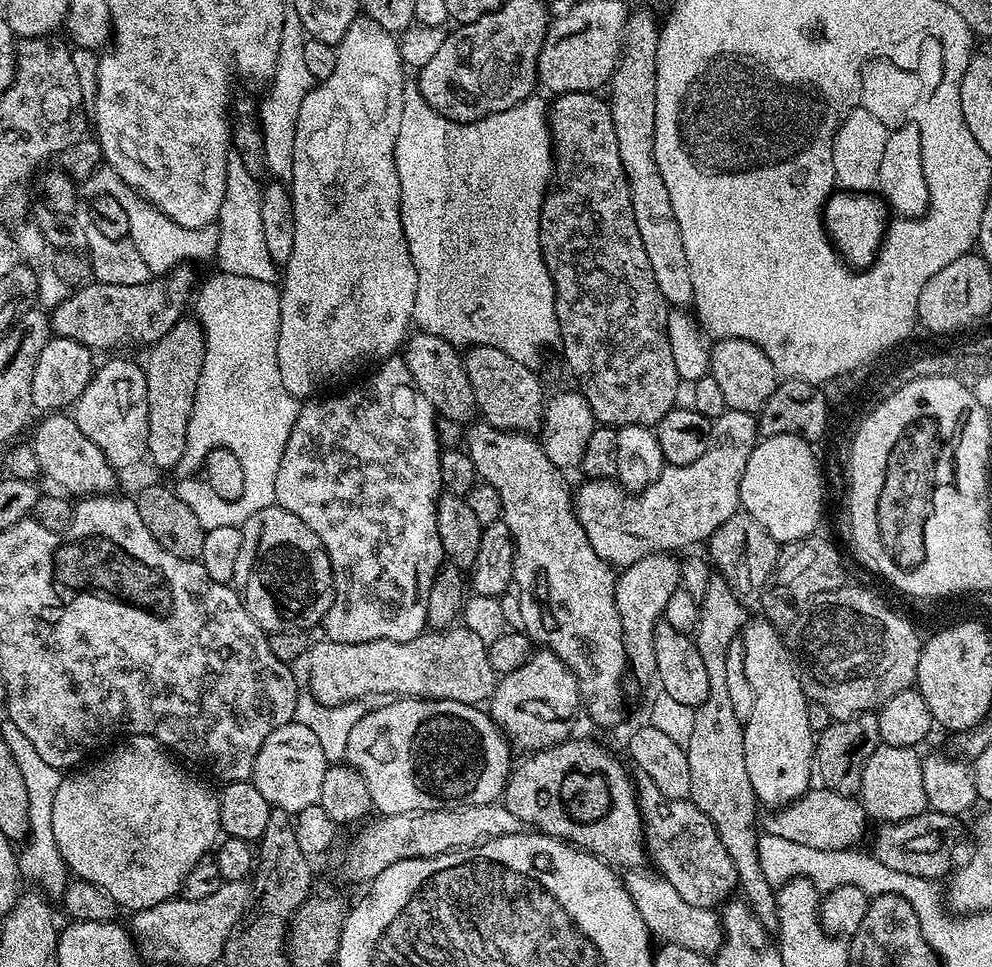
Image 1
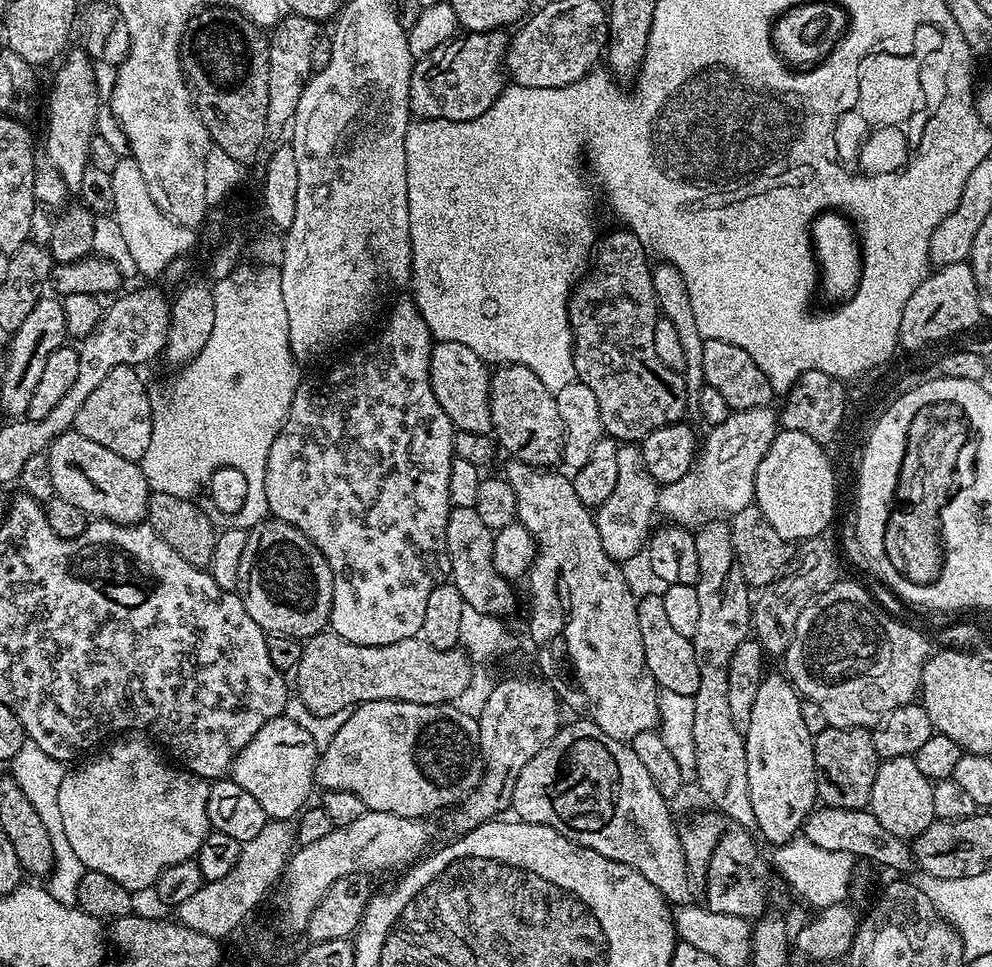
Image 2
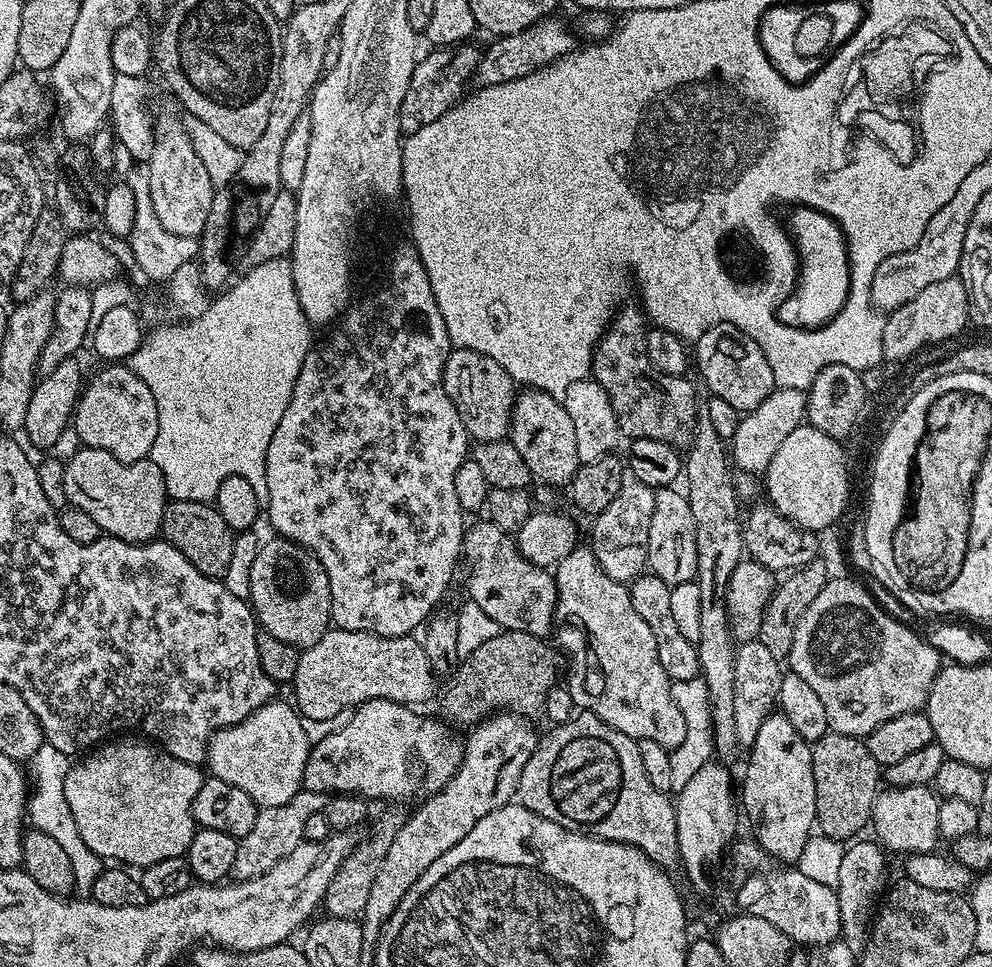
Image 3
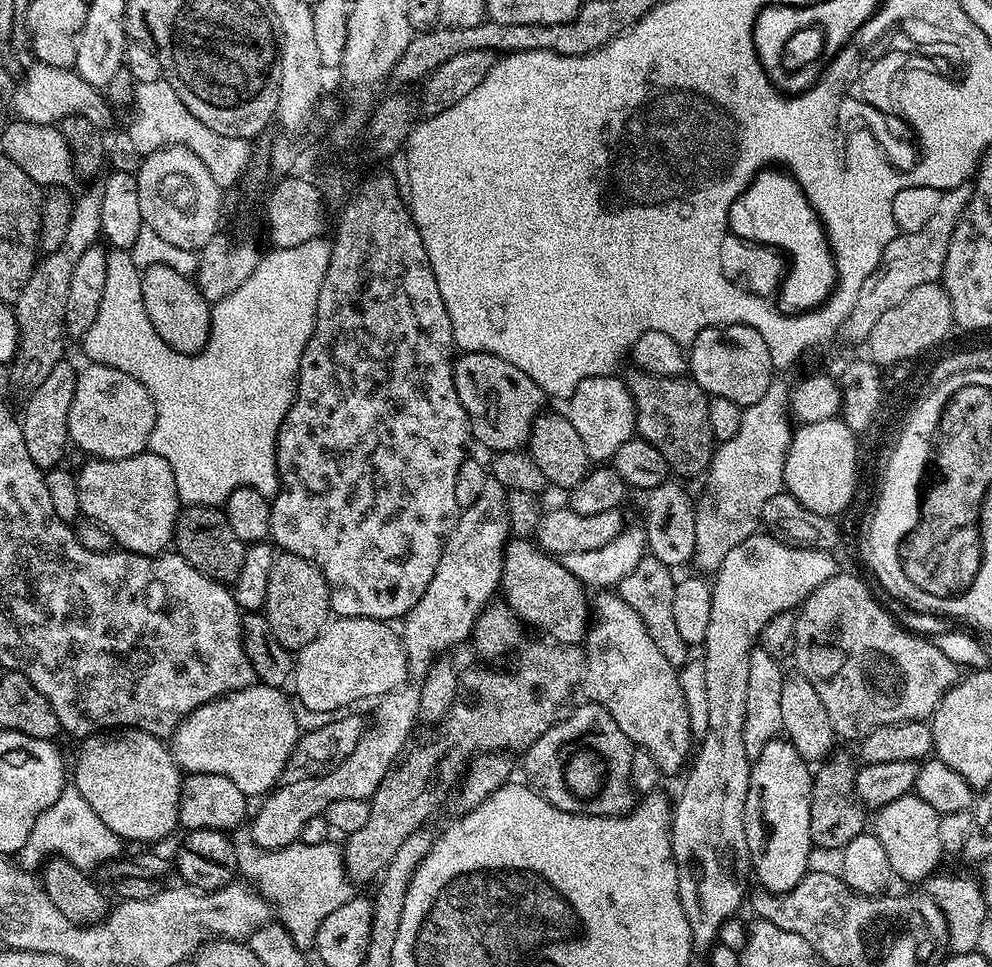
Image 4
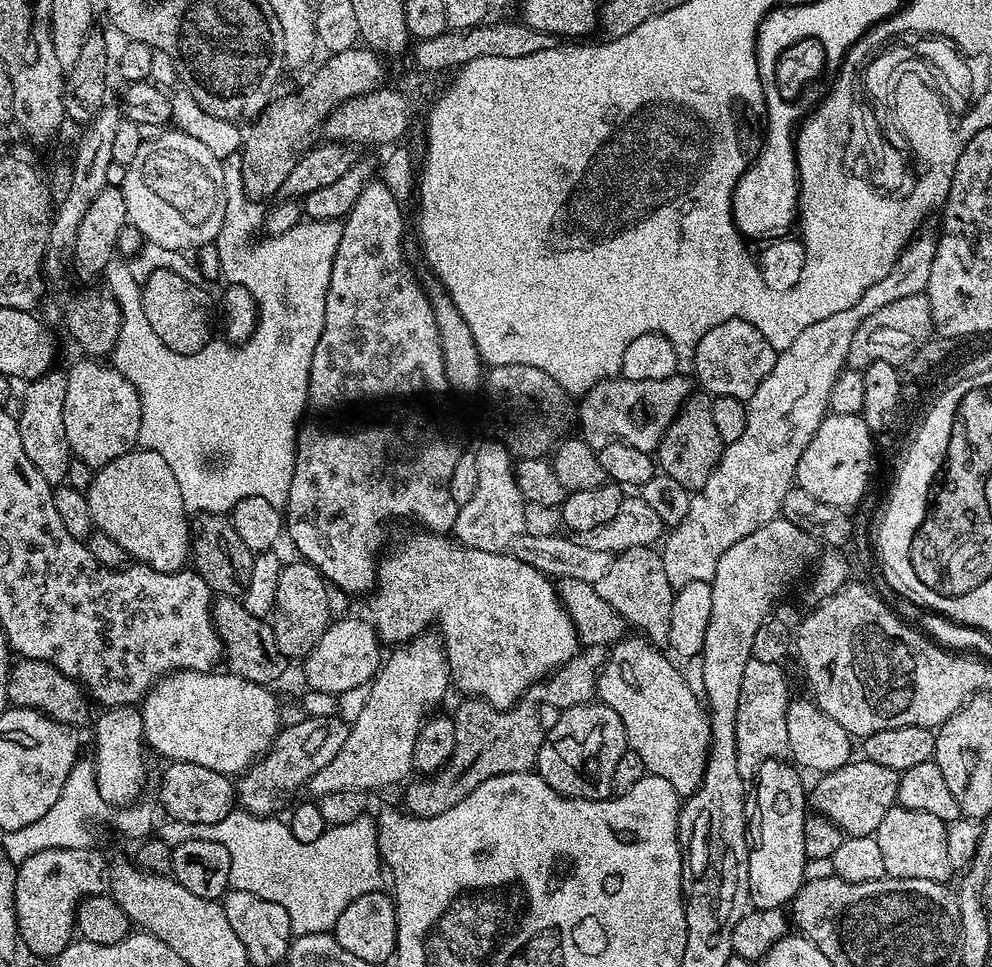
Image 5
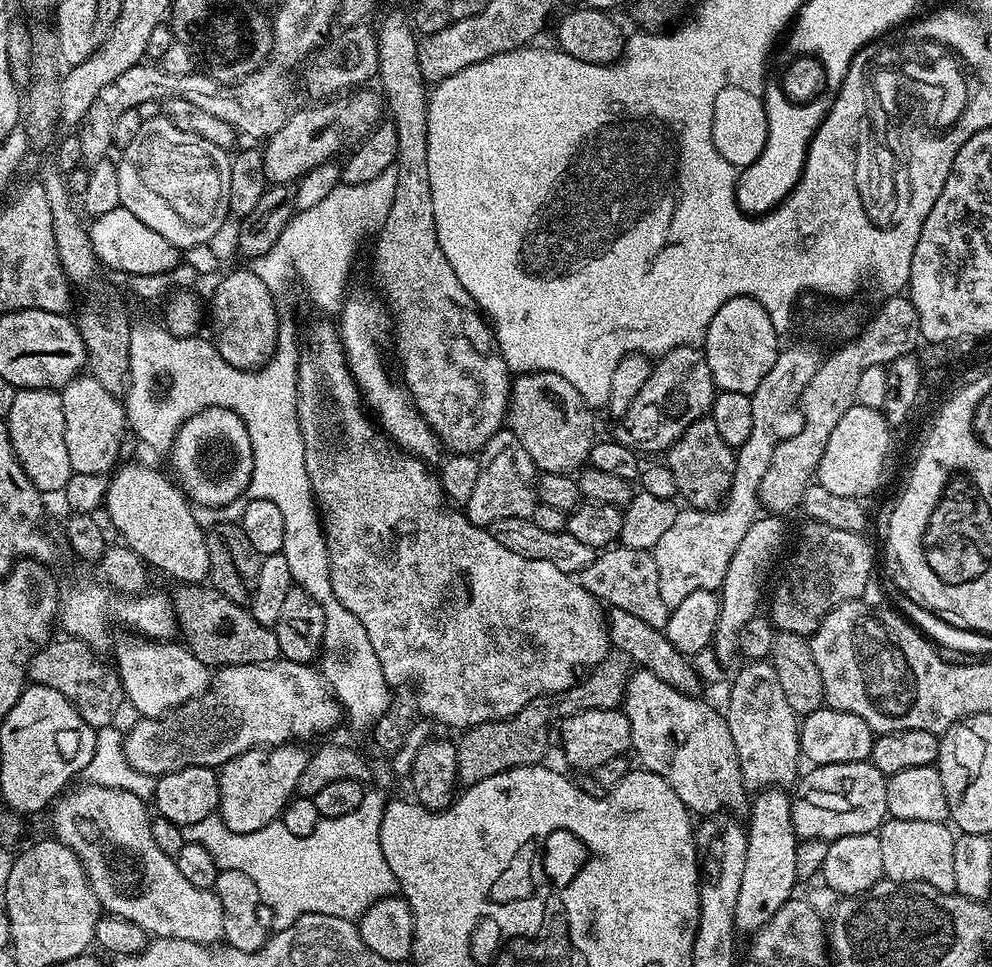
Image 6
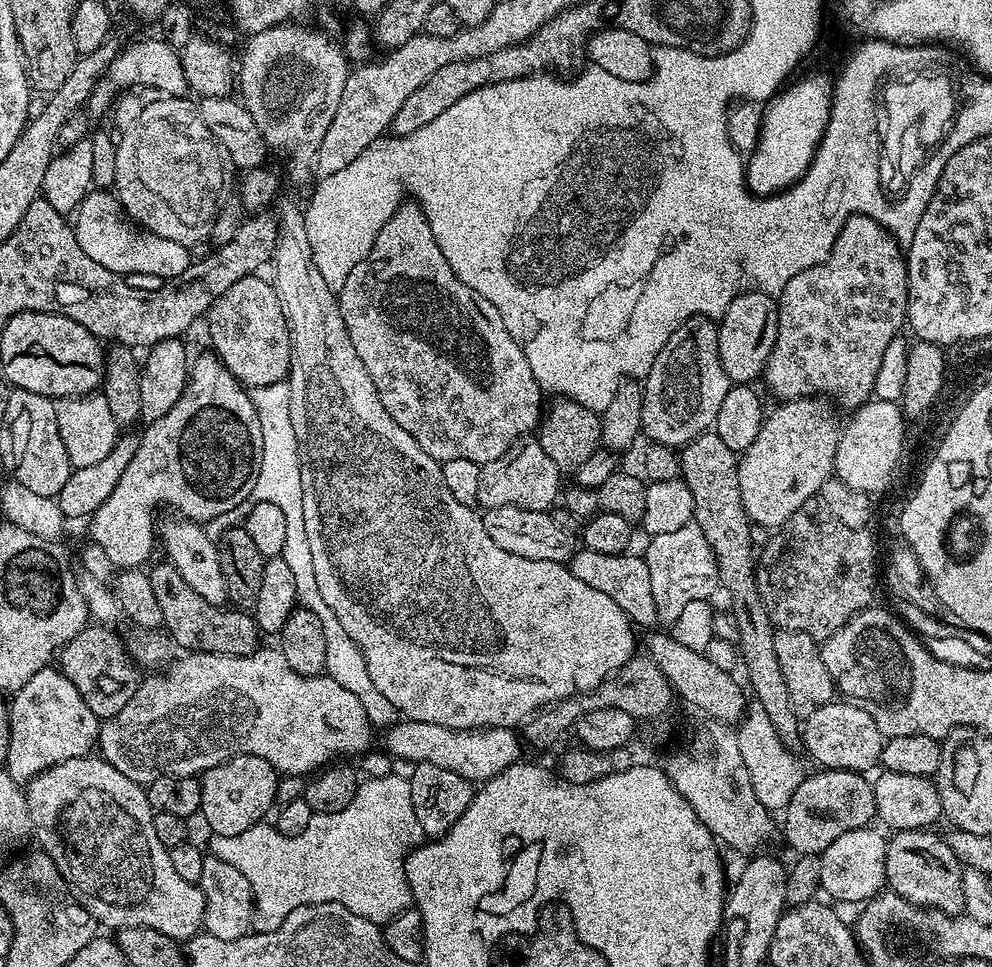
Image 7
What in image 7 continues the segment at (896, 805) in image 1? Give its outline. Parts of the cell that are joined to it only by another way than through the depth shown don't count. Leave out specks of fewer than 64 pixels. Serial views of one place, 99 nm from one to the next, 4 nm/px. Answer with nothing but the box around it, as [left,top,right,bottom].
[886,828,964,916]

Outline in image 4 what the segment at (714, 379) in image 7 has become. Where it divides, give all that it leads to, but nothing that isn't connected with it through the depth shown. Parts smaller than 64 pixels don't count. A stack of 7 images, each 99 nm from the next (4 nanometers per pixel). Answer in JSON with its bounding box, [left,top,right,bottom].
[566,375,636,461]

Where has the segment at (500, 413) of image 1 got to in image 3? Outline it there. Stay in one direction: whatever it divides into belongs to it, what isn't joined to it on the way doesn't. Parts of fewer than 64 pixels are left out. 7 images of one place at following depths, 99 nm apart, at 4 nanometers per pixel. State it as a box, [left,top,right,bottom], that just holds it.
[508,388,581,486]

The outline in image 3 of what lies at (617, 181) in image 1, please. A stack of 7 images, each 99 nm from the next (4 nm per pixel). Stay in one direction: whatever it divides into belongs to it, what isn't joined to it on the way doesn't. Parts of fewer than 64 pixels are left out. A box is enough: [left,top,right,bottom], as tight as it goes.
[591,307,697,450]

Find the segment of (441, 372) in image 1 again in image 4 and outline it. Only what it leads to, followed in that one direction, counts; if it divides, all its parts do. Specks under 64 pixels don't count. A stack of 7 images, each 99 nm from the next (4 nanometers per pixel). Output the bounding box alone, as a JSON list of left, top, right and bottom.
[452,352,546,454]

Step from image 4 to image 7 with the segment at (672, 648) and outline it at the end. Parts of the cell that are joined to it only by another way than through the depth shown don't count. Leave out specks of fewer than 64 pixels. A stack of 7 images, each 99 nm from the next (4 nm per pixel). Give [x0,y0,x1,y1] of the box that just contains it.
[566,547,658,630]

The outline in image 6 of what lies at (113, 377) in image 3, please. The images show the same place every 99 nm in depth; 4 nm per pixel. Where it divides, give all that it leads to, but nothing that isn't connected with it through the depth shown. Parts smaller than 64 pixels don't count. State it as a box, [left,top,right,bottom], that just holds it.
[59,374,128,475]

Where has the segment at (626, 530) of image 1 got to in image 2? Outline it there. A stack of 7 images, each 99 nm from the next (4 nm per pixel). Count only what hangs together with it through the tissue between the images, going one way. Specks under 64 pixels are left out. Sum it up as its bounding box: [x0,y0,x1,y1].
[656,407,778,530]

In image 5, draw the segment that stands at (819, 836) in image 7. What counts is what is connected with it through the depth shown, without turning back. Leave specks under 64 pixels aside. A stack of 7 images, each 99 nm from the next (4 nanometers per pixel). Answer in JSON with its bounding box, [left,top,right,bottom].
[810,758,900,836]

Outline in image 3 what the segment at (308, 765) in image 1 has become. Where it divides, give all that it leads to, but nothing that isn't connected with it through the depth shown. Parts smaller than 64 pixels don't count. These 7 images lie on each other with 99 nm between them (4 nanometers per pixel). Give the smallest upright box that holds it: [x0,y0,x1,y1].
[207,698,310,808]

